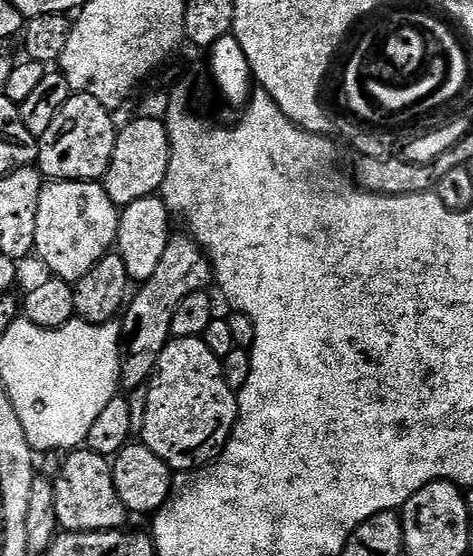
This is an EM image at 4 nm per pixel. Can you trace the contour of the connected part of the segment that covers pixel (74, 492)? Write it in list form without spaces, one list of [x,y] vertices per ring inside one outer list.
[[[76,450],[60,468],[60,477],[55,477],[54,491],[56,493],[56,523],[67,532],[102,532],[123,529],[126,509],[118,498],[118,490],[114,486],[112,465],[109,457],[100,456],[89,450]]]

